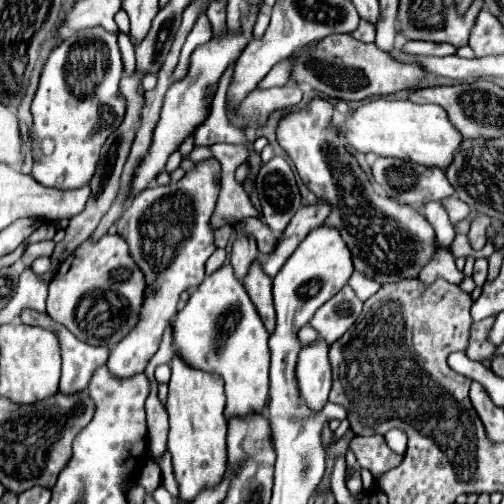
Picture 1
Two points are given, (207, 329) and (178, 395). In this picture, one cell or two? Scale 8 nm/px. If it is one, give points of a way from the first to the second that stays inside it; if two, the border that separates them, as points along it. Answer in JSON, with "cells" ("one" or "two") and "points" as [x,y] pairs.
{"cells":"two","points":[[175,354],[182,356],[185,362],[189,366],[193,366],[193,368],[200,368],[201,370],[221,376],[224,380],[224,391]]}

